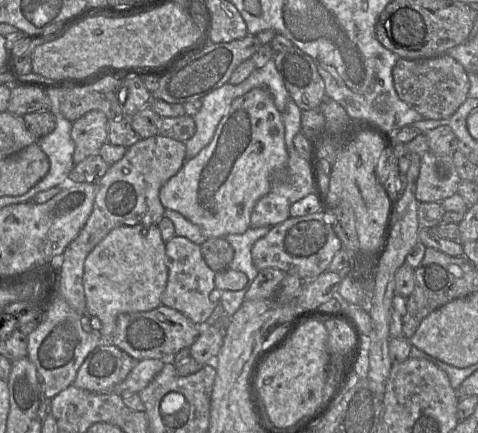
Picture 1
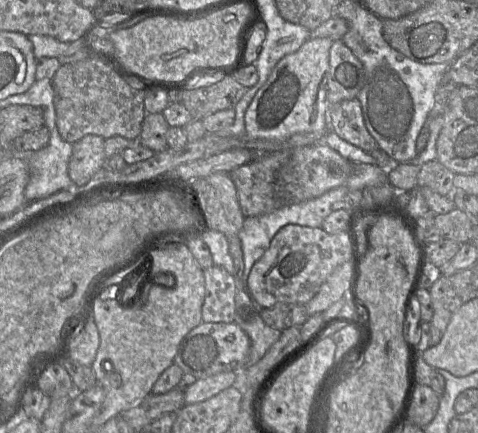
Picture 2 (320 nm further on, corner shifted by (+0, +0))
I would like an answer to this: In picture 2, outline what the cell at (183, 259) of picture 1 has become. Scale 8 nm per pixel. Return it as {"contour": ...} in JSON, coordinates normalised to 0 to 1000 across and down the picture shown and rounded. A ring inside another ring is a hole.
{"contour":[[[446,612],[425,624],[429,688],[423,704],[423,741],[435,746],[485,746],[492,734],[494,656],[485,633]]]}

